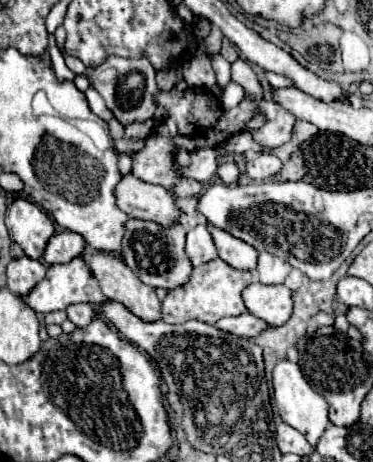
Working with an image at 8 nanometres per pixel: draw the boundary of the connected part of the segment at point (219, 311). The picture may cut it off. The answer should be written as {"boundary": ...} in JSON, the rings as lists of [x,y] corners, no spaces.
{"boundary":[[[214,258],[198,268],[194,268],[190,280],[182,288],[174,288],[162,302],[162,320],[168,324],[182,324],[186,320],[202,320],[206,324],[216,324],[226,316],[240,316],[246,312],[242,302],[242,290],[252,282],[252,272],[242,272],[230,268],[222,258]]]}

